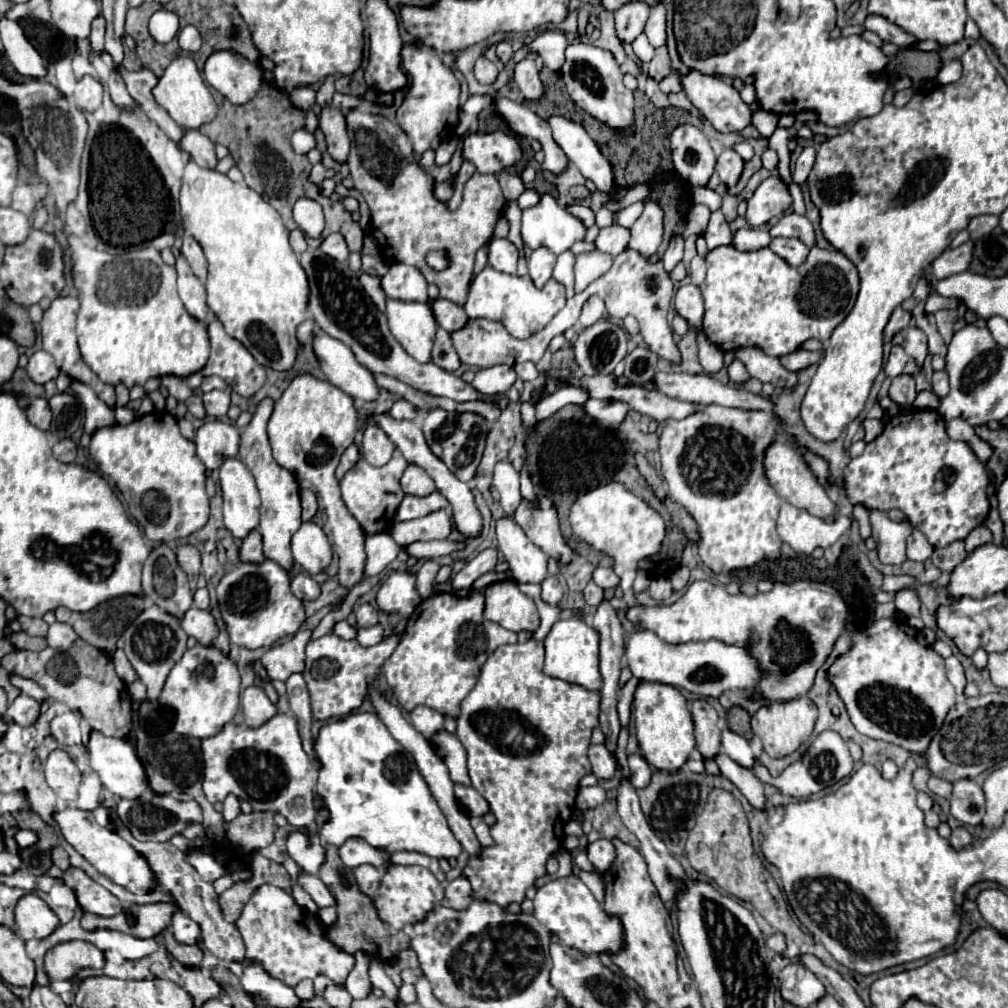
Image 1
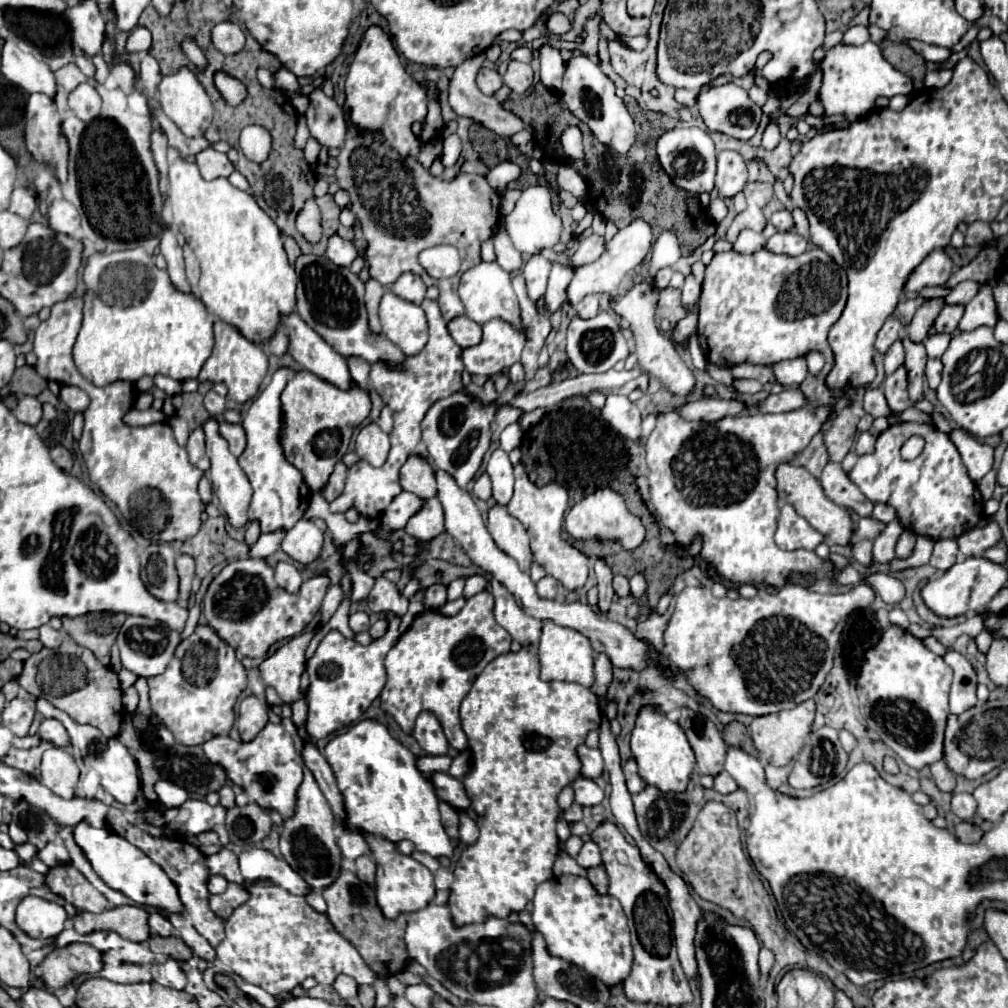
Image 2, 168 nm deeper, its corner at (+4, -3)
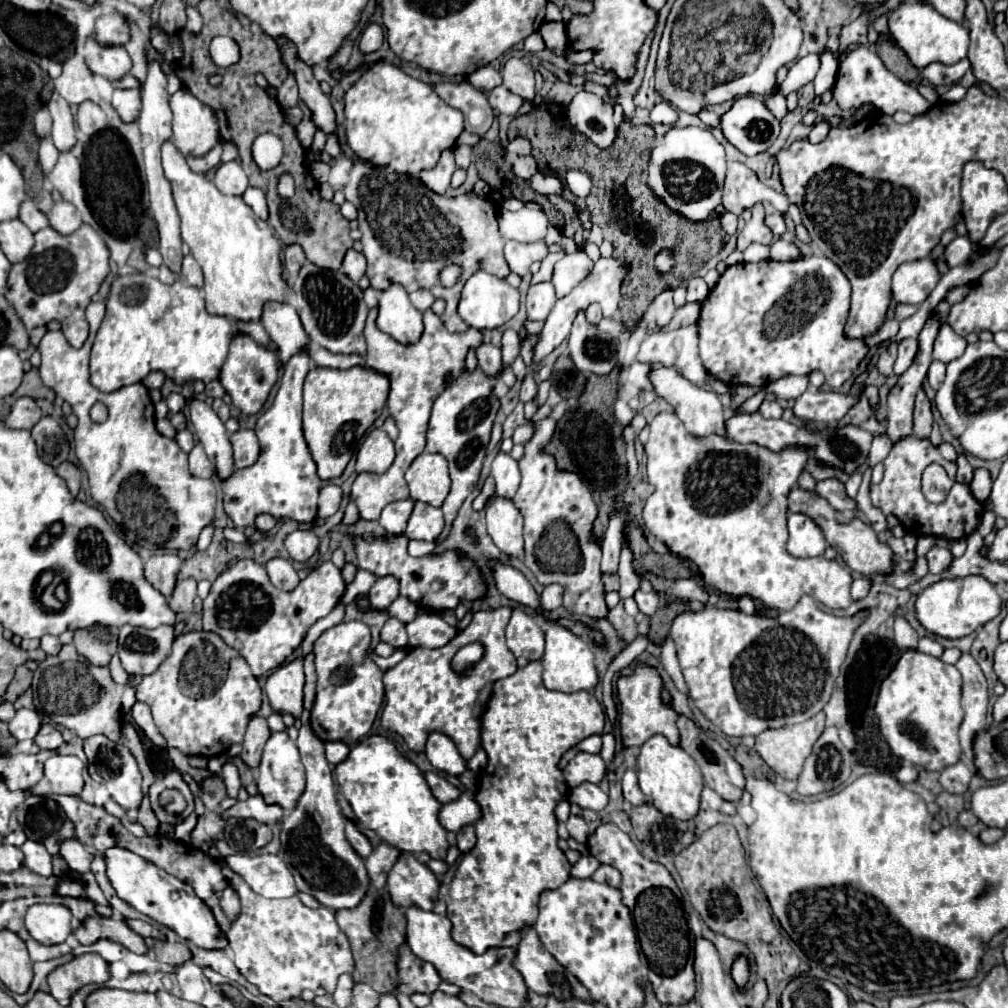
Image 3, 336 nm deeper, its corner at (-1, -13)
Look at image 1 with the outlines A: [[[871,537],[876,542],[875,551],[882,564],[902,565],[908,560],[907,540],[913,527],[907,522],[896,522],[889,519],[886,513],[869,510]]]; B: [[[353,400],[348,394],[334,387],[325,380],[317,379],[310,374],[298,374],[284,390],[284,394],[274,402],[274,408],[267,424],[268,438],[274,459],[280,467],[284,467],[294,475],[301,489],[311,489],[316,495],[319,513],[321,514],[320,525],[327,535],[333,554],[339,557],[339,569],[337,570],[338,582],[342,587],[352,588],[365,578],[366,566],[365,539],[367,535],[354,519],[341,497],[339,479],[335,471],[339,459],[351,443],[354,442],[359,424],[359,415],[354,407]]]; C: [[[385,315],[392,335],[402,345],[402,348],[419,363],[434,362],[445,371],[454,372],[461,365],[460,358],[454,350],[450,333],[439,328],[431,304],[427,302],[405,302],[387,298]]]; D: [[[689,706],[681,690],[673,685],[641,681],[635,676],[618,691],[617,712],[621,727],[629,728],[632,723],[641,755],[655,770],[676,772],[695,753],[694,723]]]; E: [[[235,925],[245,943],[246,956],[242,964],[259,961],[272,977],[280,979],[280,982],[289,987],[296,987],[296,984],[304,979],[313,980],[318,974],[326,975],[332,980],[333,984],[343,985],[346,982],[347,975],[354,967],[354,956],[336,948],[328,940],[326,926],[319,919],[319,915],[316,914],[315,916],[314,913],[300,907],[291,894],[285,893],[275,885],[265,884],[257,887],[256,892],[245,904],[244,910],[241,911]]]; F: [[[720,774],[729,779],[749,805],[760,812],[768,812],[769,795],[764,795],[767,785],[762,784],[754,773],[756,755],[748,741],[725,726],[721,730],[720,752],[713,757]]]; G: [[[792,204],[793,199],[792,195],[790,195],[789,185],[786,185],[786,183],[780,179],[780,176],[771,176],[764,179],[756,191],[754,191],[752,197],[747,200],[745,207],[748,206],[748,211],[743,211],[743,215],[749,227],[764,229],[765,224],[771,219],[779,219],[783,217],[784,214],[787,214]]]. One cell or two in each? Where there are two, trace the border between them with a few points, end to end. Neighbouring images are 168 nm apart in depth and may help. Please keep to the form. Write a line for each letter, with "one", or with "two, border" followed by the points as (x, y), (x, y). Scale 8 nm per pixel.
A: one
B: one
C: two, border (439, 328), (433, 338), (431, 361)
D: two, border (640, 679), (633, 695), (631, 708), (632, 722)
E: one
F: two, border (720, 752), (724, 752), (742, 766), (752, 769)
G: one

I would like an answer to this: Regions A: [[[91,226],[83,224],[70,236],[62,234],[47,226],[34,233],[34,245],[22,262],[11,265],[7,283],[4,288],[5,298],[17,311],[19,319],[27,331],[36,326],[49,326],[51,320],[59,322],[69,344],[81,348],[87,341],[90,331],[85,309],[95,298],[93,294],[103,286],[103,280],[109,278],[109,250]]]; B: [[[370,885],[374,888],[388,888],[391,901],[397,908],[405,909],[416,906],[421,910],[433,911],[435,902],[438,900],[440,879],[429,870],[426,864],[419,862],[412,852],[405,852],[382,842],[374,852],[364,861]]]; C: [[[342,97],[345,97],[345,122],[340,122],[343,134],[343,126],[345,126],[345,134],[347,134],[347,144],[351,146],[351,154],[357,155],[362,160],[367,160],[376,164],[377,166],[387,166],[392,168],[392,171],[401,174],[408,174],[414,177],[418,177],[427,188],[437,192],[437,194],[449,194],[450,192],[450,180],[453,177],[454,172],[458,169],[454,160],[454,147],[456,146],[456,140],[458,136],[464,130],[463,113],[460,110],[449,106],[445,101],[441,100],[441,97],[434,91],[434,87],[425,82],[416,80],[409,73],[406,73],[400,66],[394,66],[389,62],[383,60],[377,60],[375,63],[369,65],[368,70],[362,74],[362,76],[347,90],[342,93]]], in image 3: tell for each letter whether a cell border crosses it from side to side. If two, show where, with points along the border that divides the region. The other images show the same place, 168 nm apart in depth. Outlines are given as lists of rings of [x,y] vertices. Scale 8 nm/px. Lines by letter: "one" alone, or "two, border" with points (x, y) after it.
A: one
B: two, border (401, 850), (388, 871), (386, 884)
C: two, border (453, 149), (447, 147), (439, 155), (436, 163), (432, 167), (424, 169), (418, 176)

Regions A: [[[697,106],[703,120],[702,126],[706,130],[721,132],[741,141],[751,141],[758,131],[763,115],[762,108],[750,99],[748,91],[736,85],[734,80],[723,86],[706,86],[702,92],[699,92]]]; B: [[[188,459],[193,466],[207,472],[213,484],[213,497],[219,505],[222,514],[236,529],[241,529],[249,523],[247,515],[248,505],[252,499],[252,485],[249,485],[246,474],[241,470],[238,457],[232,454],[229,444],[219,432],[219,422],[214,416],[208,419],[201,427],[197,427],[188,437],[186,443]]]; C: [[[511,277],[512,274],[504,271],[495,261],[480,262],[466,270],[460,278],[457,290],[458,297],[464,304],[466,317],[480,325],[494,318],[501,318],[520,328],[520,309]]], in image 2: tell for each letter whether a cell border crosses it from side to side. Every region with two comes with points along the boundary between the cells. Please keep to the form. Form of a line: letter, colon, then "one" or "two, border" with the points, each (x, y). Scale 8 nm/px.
A: one
B: two, border (201, 427), (204, 434), (204, 451), (208, 460), (207, 472)
C: one

